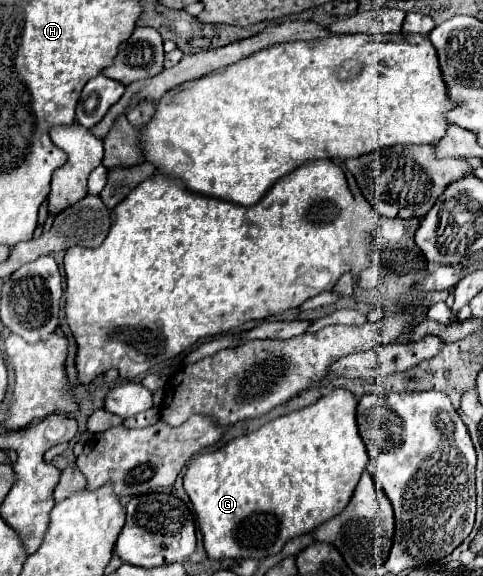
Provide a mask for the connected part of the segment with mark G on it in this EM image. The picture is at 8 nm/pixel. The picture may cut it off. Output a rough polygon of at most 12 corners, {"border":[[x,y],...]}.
{"border":[[336,388],[196,456],[214,560],[278,554],[350,502],[368,452]]}

